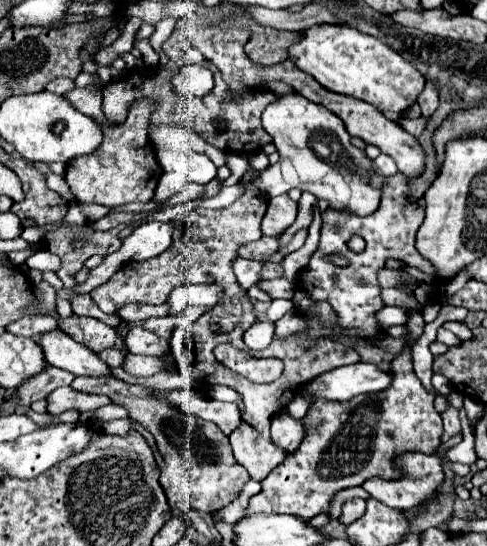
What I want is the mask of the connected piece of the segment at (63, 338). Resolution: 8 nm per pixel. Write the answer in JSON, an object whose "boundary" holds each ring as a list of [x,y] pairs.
{"boundary":[[[53,330],[41,336],[45,360],[75,376],[111,376],[111,366],[105,364],[95,352],[75,342],[69,334]]]}

